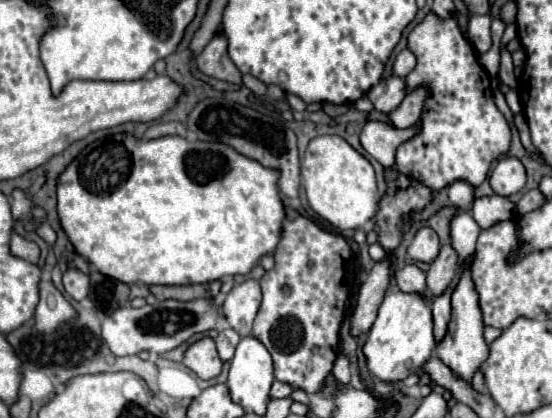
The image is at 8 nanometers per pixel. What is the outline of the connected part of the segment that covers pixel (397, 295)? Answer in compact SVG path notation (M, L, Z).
M400 290L386 294L378 310L378 318L362 346L368 372L382 382L402 382L422 368L434 348L436 342L432 336L432 312L428 300L420 294L404 294Z

